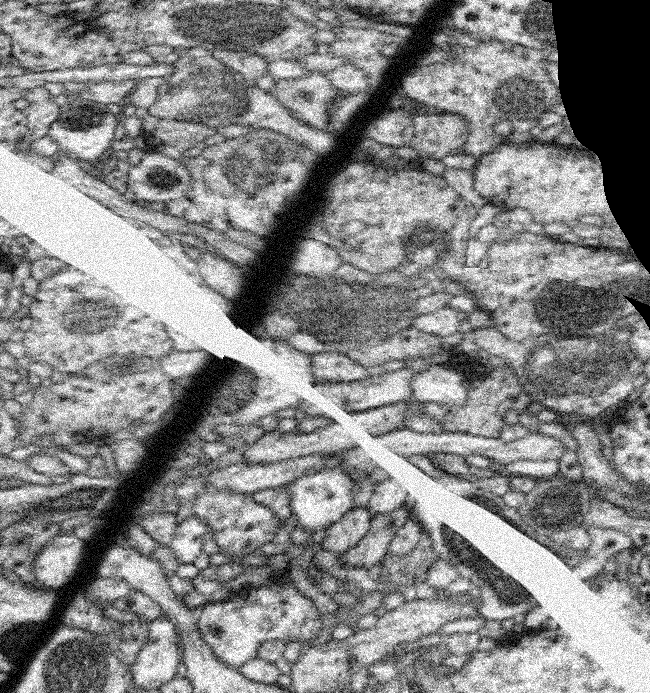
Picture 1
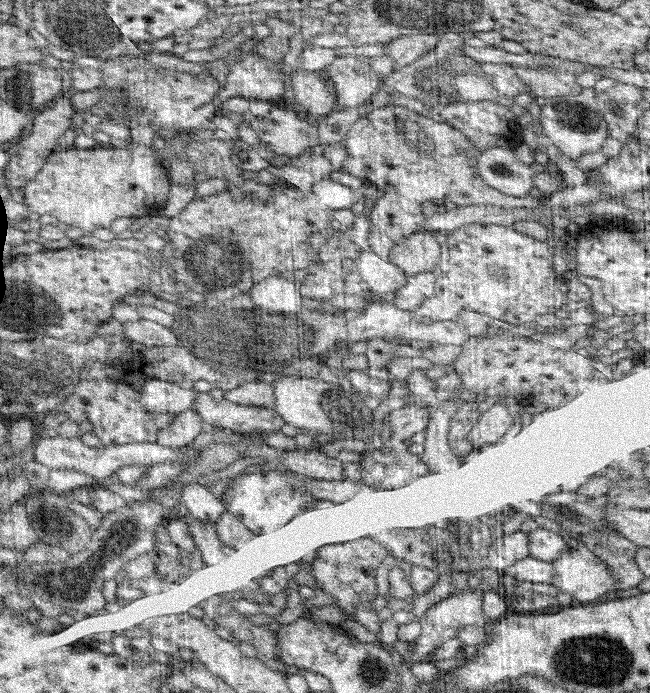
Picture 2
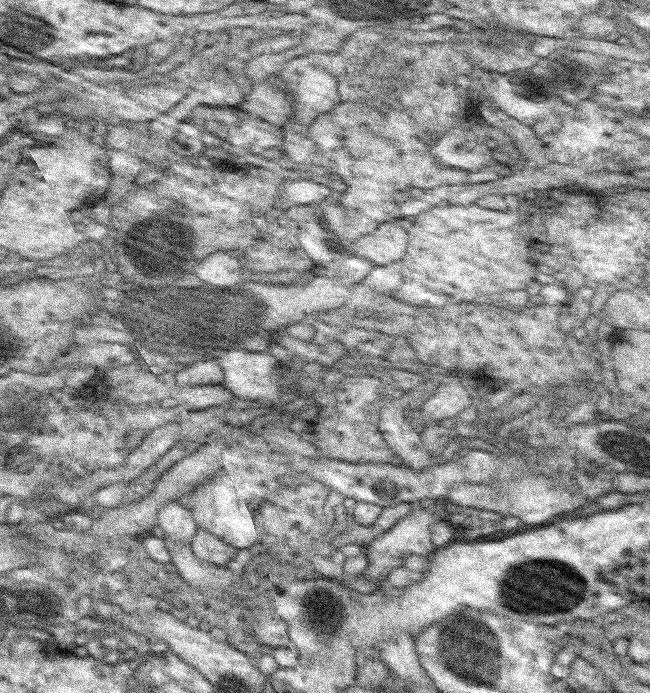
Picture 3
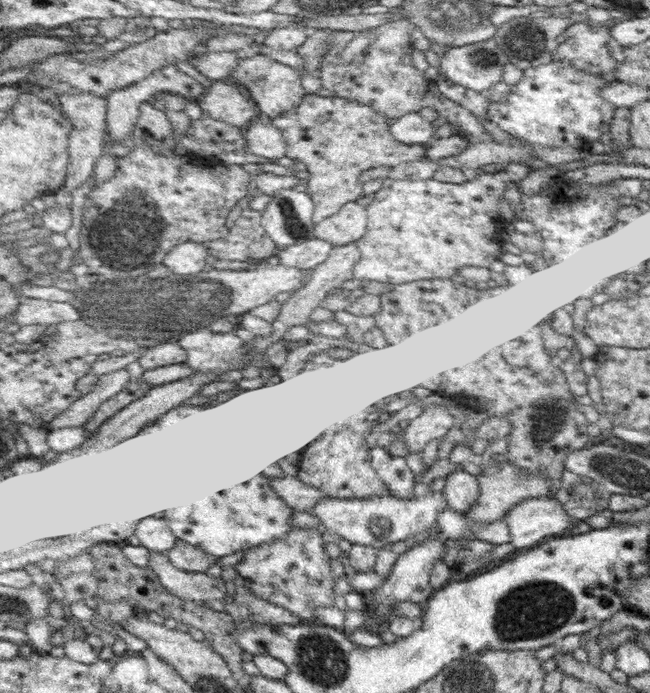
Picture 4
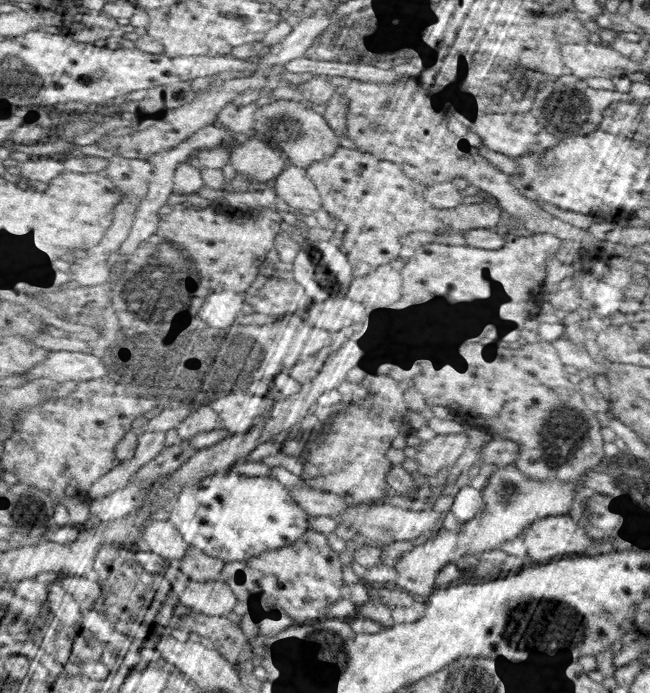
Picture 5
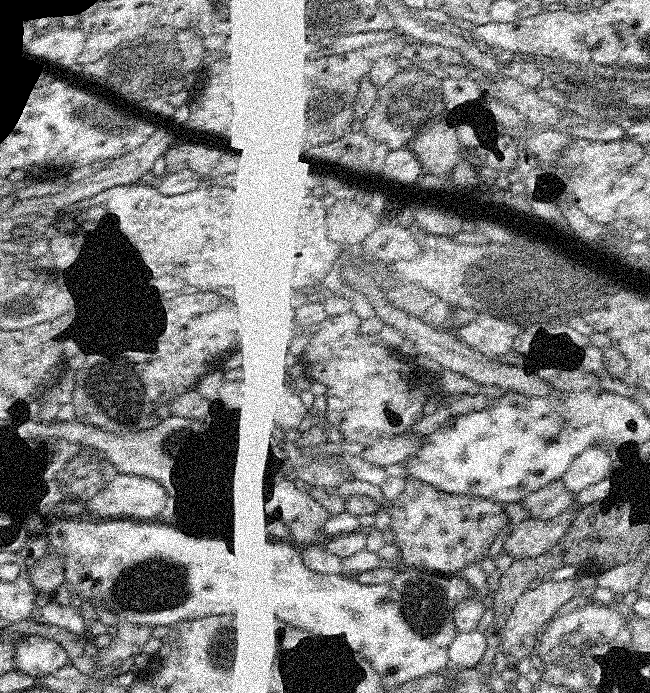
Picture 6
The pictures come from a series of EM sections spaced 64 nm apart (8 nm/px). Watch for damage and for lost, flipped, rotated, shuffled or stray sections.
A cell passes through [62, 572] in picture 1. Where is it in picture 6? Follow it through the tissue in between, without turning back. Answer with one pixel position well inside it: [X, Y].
[125, 497]

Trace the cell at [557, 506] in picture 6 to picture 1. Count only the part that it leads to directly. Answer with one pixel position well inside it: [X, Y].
[353, 524]

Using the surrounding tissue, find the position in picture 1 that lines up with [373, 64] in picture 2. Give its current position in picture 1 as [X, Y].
[288, 87]

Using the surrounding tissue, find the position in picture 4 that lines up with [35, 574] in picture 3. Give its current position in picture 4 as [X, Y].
[10, 578]

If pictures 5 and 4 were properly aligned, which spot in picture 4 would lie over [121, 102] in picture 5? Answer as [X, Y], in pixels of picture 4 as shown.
[77, 28]

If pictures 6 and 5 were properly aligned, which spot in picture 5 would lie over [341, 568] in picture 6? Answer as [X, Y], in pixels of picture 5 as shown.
[393, 616]

